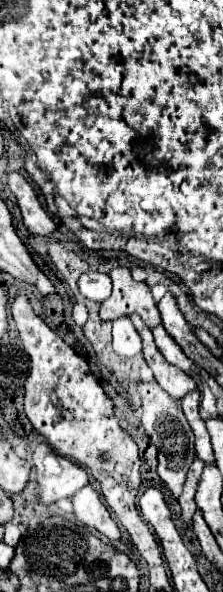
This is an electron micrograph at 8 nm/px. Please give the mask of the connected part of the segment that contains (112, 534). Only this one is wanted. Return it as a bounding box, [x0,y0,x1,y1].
[72,485,120,541]

